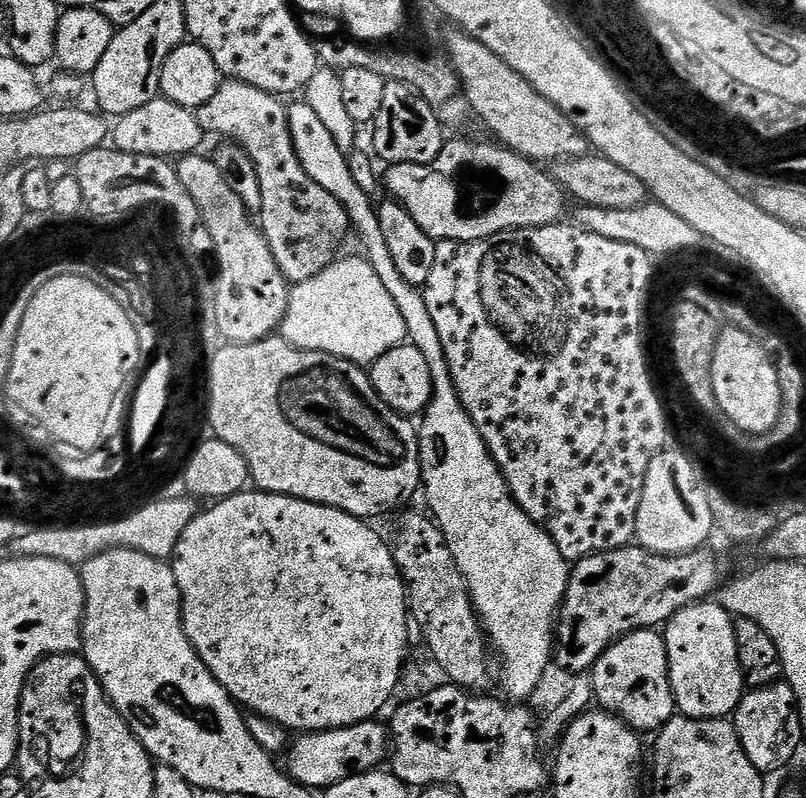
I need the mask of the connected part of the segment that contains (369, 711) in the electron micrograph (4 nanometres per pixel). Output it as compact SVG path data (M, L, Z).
M245 490L205 507L183 530L170 563L180 591L180 609L184 615L186 638L190 638L194 650L200 655L210 674L214 674L216 681L230 693L241 709L270 718L288 729L289 733L303 734L345 728L379 717L379 712L387 706L388 699L397 695L400 672L410 649L408 589L392 557L389 541L384 541L372 526L371 523L325 504L315 504L293 496L279 496L273 492Z

